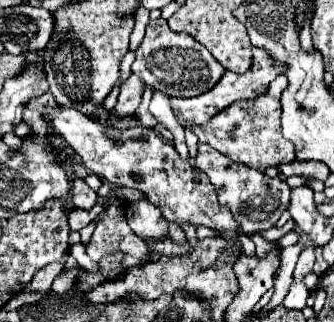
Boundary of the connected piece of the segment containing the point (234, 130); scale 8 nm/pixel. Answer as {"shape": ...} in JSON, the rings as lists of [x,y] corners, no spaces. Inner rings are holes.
{"shape":[[[278,75],[264,95],[250,101],[236,101],[220,111],[206,125],[192,127],[192,131],[202,143],[212,145],[216,151],[228,155],[232,161],[256,167],[258,171],[266,171],[268,167],[278,167],[282,163],[292,163],[296,159],[294,147],[292,143],[286,143],[280,131],[280,95],[286,83],[288,81],[284,79],[284,75]]]}

